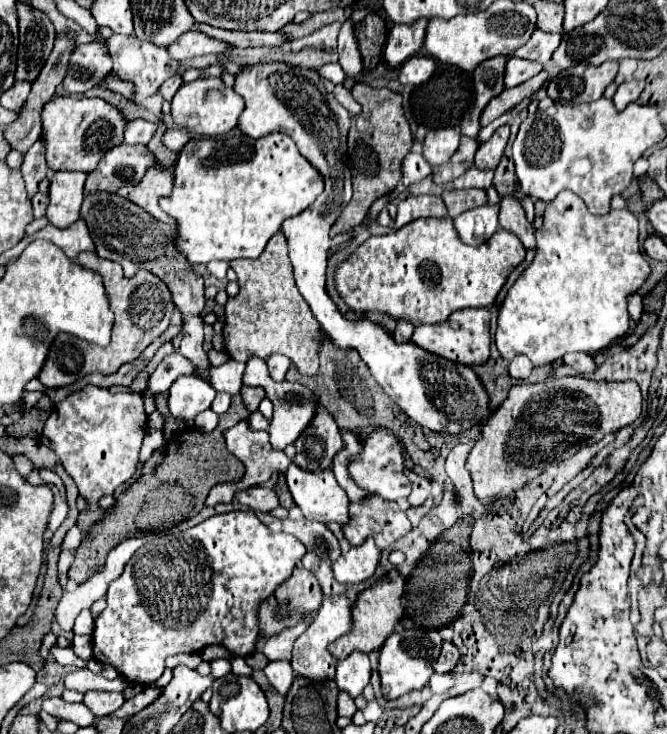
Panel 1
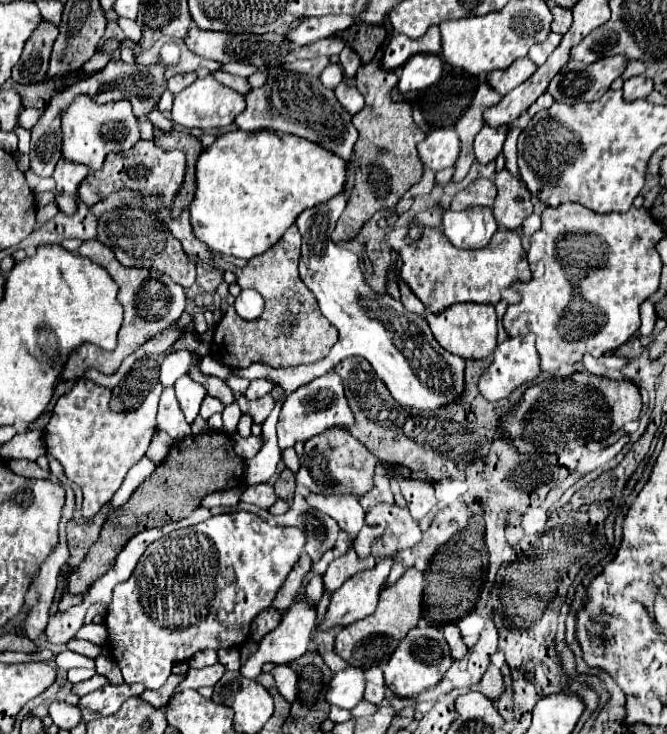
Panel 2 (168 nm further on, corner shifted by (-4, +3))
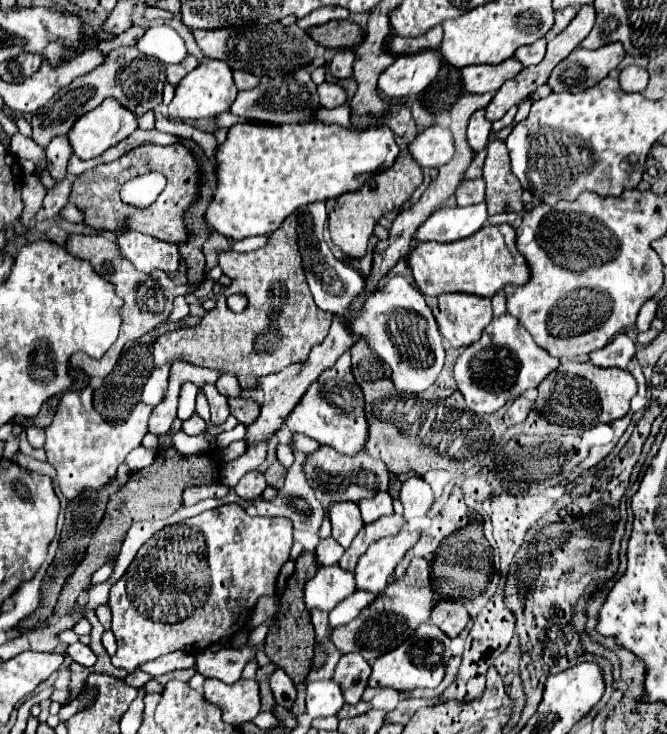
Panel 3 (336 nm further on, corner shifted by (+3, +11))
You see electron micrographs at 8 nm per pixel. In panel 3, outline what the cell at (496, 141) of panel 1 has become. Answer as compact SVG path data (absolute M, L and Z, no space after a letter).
M478 110L472 114L470 124L468 124L468 142L474 152L480 152L488 144L492 124L484 118L484 110Z

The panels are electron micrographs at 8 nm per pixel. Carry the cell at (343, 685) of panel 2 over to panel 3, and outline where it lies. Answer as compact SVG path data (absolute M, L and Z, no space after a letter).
M334 680L310 682L306 686L306 714L310 718L334 716L344 706L344 696L340 696L340 686Z

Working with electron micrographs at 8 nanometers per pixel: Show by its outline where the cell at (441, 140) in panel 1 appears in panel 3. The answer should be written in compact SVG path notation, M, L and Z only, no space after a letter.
M440 126L426 128L410 144L410 154L426 170L448 164L454 156L454 139L450 130Z

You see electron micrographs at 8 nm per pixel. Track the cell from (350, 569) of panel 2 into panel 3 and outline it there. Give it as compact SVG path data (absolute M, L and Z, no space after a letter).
M324 566L320 568L320 572L316 572L312 580L308 580L304 588L306 610L330 612L354 590L356 590L356 582L352 572L344 572L340 566Z

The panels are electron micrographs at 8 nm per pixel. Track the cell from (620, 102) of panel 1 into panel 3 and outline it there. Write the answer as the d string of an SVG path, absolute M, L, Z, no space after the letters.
M628 66L620 72L620 86L624 92L644 92L648 84L648 72L640 66Z

